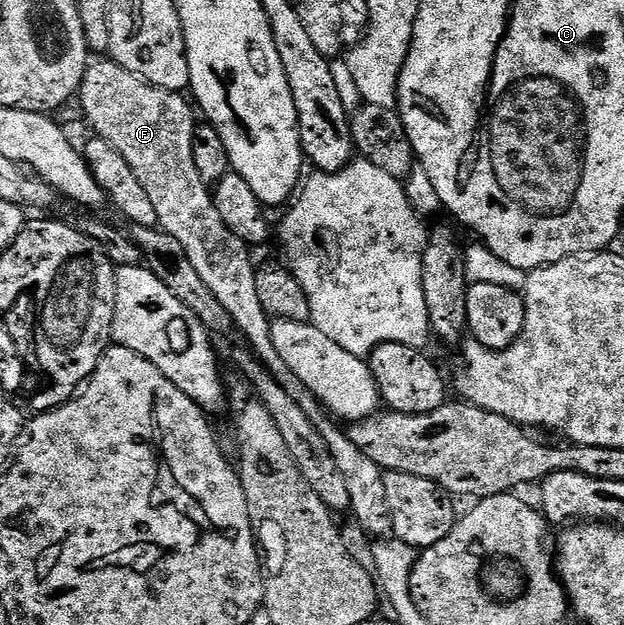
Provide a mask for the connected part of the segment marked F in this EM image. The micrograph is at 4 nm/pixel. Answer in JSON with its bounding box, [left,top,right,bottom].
[78,60,394,536]

